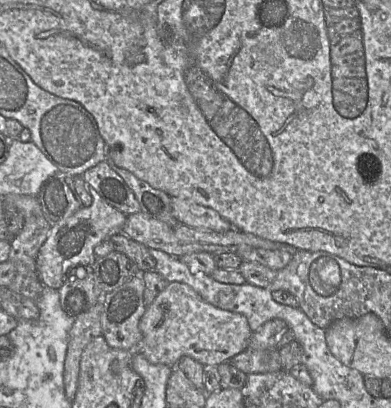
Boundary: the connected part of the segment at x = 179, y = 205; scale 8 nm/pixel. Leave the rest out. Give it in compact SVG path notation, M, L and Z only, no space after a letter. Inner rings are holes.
M170 197L173 215L179 223L196 229L209 229L214 232L227 232L232 225L215 210L192 201Z

